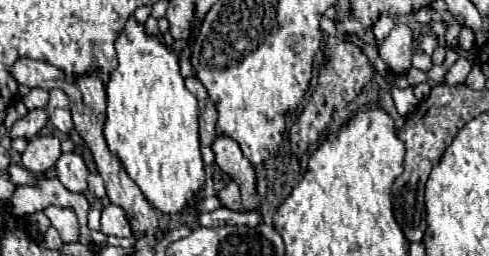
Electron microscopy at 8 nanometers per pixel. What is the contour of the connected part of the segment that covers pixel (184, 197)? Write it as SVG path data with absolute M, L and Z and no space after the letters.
M130 17L124 25L124 29L120 31L118 39L116 39L116 69L110 73L108 85L106 85L106 123L104 123L104 137L106 143L110 147L110 151L122 161L128 177L142 189L142 193L146 195L146 199L160 209L162 213L178 213L182 209L188 207L188 203L194 199L194 195L200 191L202 183L204 183L204 163L202 163L202 155L200 155L200 141L198 141L198 105L196 105L196 97L184 87L184 77L180 75L180 61L178 57L156 37L150 35L144 27L144 23L138 23L134 17Z

